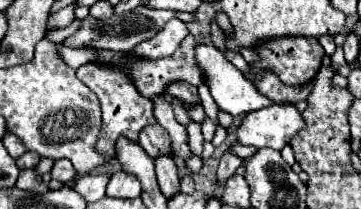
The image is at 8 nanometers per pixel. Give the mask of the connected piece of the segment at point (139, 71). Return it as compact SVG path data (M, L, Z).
M188 34L186 38L182 40L180 48L170 56L170 58L162 58L162 60L134 60L134 58L128 58L126 54L114 54L114 52L100 52L100 62L114 62L114 64L122 64L124 68L128 68L128 74L132 76L138 92L146 98L154 98L154 96L160 96L168 84L172 82L188 82L192 86L200 86L204 84L204 72L200 70L198 62L196 62L196 46L198 44L204 44L198 36L192 36Z

